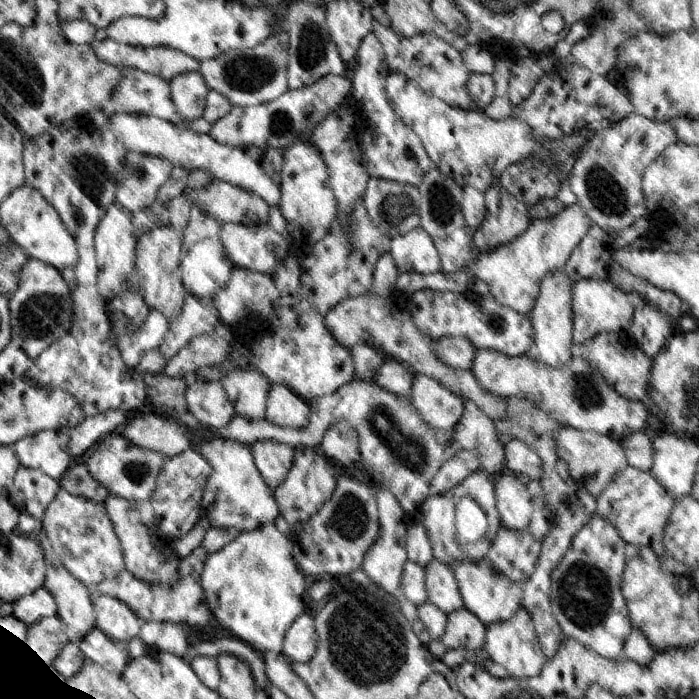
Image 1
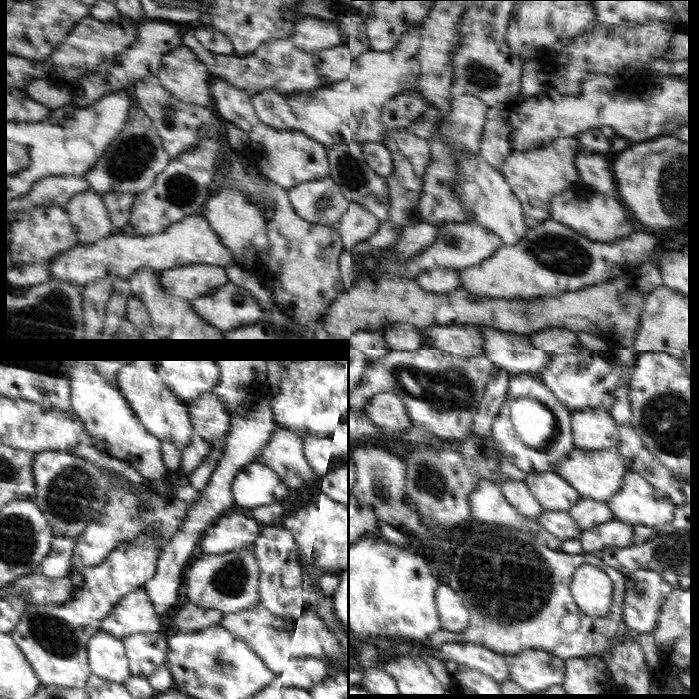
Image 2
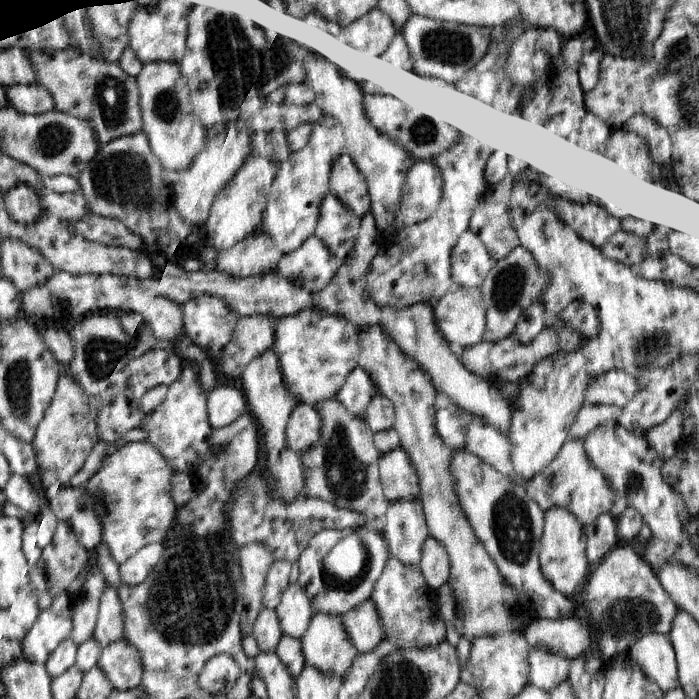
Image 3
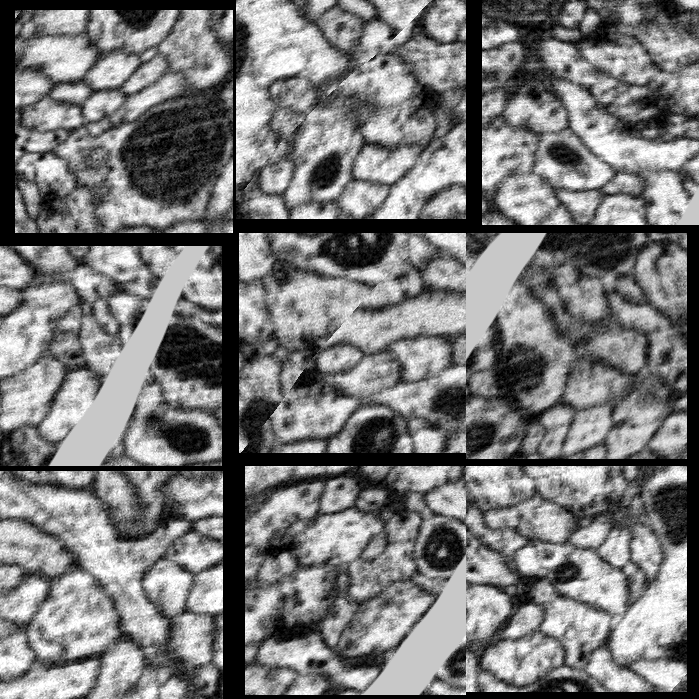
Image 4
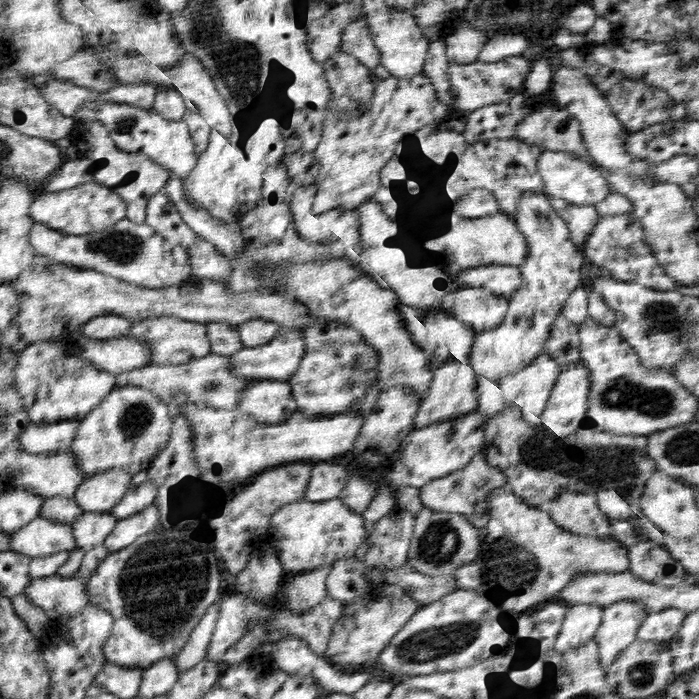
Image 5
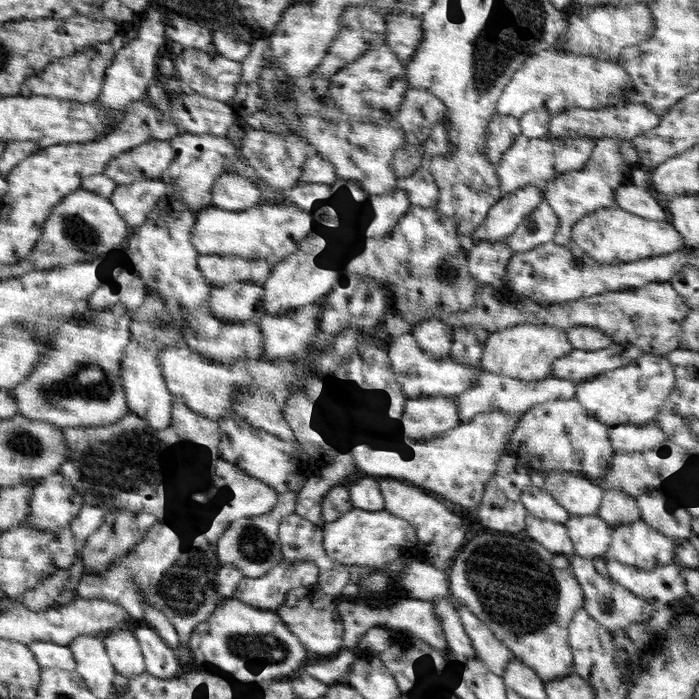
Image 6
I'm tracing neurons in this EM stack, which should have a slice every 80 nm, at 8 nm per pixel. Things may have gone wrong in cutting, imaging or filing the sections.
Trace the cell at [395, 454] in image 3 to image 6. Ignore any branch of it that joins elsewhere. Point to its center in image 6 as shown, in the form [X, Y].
[525, 352]

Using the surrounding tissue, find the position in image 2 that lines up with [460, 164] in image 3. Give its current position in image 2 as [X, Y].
[226, 170]

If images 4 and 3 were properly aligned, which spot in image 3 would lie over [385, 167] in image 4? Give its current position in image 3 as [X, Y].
[487, 232]

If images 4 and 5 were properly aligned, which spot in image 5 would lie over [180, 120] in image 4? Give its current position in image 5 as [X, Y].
[170, 553]

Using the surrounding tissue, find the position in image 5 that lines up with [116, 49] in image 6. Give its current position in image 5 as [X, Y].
[593, 70]

